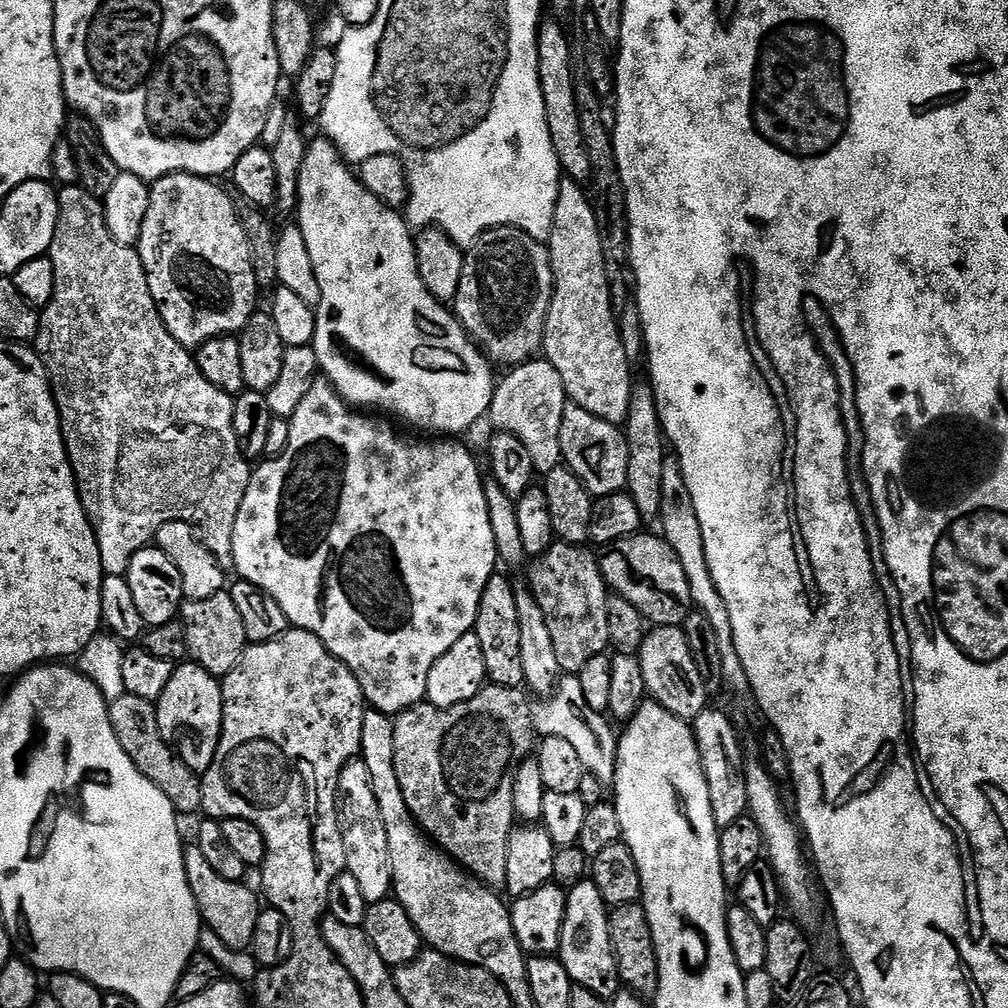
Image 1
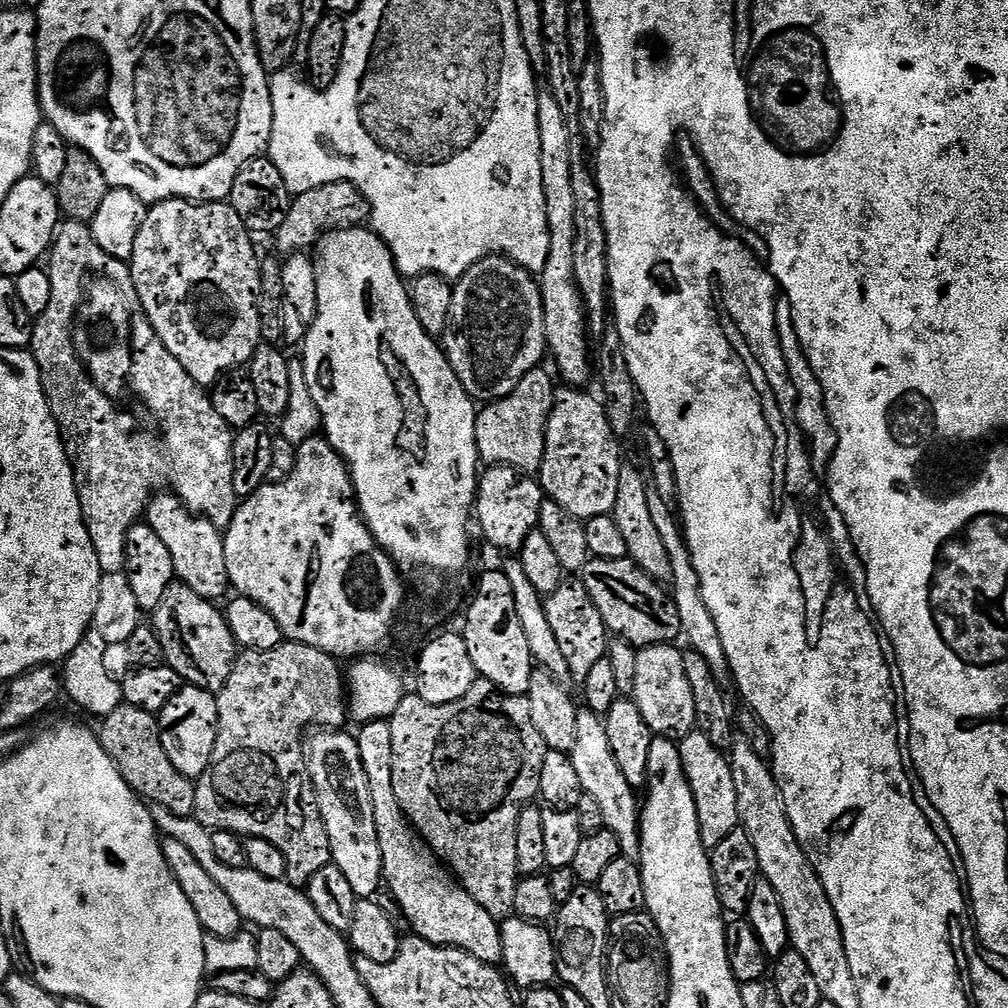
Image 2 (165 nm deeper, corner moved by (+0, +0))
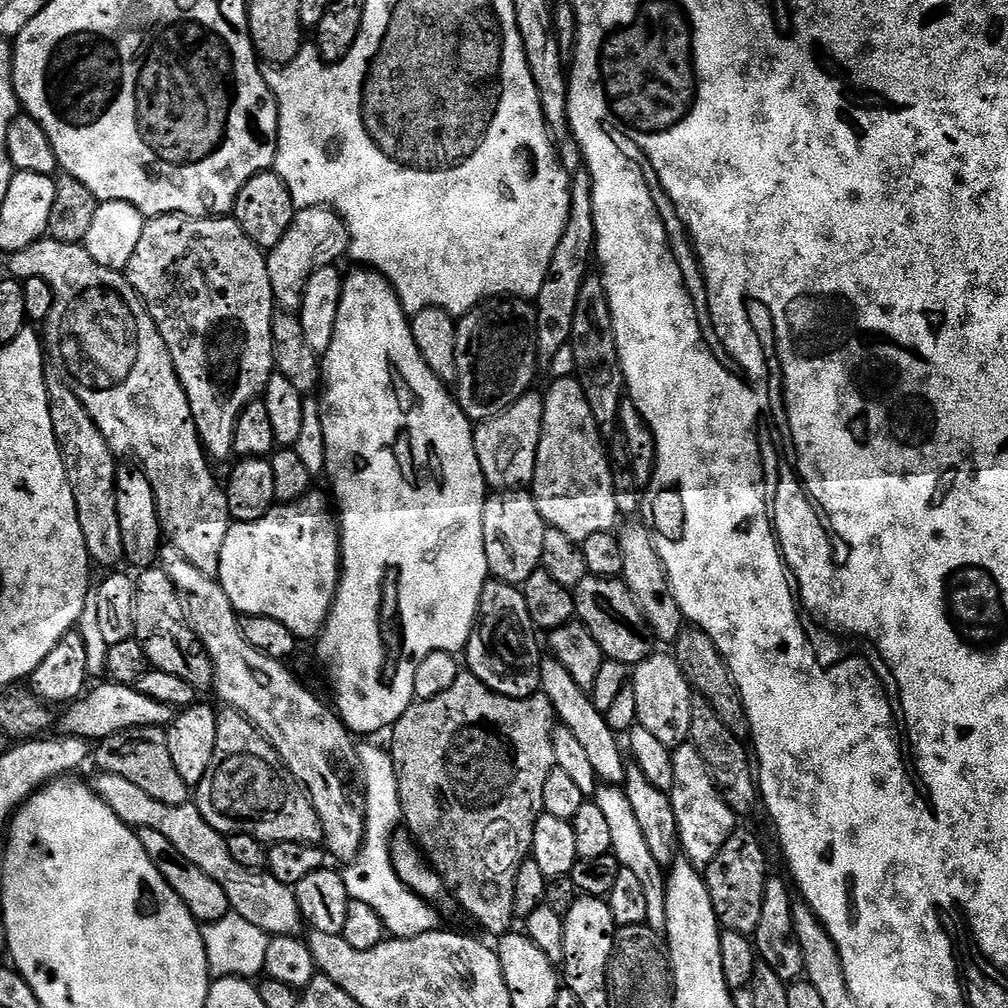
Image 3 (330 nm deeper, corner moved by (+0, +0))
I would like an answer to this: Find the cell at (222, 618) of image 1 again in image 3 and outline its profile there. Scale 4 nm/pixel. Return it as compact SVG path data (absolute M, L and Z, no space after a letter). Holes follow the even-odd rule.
M153 566L145 568L135 577L136 581L136 601L134 602L134 626L136 627L135 639L146 650L146 658L152 668L162 670L166 674L174 674L177 678L186 678L190 686L197 690L213 687L214 666L212 659L208 657L208 651L202 646L198 634L192 629L184 615L184 604L180 600L179 592L174 586L174 582L165 574L163 568Z

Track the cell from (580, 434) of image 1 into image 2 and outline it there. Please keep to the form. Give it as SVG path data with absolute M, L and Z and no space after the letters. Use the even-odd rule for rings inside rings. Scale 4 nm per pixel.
M557 387L548 419L544 461L538 473L545 497L582 521L613 515L622 465L621 441L614 434L603 403L584 391L588 390Z

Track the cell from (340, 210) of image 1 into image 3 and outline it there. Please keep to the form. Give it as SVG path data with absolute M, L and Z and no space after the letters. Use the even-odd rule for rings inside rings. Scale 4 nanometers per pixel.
M363 266L355 269L357 272L347 273L344 276L344 285L342 286L342 298L338 302L338 322L334 326L334 338L330 338L330 346L322 354L322 363L320 366L320 379L322 381L322 391L319 393L320 401L320 417L322 418L322 434L326 434L326 477L332 483L332 492L336 495L335 507L338 509L338 527L340 530L340 584L336 588L336 595L332 602L332 609L328 615L328 620L324 624L324 628L320 631L318 639L315 641L316 652L320 655L320 660L324 663L324 668L328 671L328 680L332 683L332 692L336 695L335 711L341 720L344 721L345 728L349 732L360 738L372 738L375 732L391 729L393 724L398 722L398 718L402 718L402 714L406 714L406 710L414 703L414 674L418 670L418 666L422 662L422 658L426 658L431 652L450 652L460 654L468 647L468 639L472 633L472 629L476 627L476 618L480 611L480 599L482 598L482 590L490 579L488 571L488 563L486 562L486 546L482 538L482 510L486 499L486 485L484 475L482 474L482 466L478 466L478 454L474 450L474 431L473 421L462 411L460 405L453 393L450 391L449 385L441 382L434 374L434 370L430 370L430 366L426 366L426 358L422 358L422 354L418 350L418 346L414 342L414 334L412 333L412 325L410 323L409 313L405 312L400 305L400 300L396 297L396 292L388 285L387 278L378 271Z

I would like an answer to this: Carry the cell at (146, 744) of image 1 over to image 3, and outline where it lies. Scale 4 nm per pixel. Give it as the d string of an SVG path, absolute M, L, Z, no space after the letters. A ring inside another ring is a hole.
M131 728L122 730L110 738L99 741L94 748L94 764L100 767L101 773L118 774L118 778L127 778L134 786L139 786L150 798L158 798L158 802L166 802L166 806L178 806L189 803L190 785L182 782L182 774L178 774L174 761L170 758L170 742L167 731L163 728Z

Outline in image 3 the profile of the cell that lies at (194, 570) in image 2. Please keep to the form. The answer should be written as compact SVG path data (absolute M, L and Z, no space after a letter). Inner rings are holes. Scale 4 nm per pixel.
M51 238L11 253L7 260L9 277L21 282L30 278L50 282L56 301L52 315L43 321L42 343L50 353L51 363L52 360L56 363L53 364L55 371L59 372L78 402L82 402L112 453L129 452L133 456L129 457L144 469L146 478L150 478L158 506L160 531L167 543L176 547L182 557L202 573L219 577L222 542L226 542L226 534L233 523L228 509L228 494L212 473L213 465L200 440L190 402L170 358L170 350L147 306L130 286L127 275L114 268L98 266L83 244L67 244Z

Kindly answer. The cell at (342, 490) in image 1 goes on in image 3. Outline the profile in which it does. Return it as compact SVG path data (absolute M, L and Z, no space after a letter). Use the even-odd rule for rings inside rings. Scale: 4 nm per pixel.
M313 490L301 500L277 503L254 522L233 523L229 527L226 542L222 542L218 581L240 616L274 618L274 622L282 622L301 641L319 637L340 584L340 530L330 504L329 508L323 494Z

